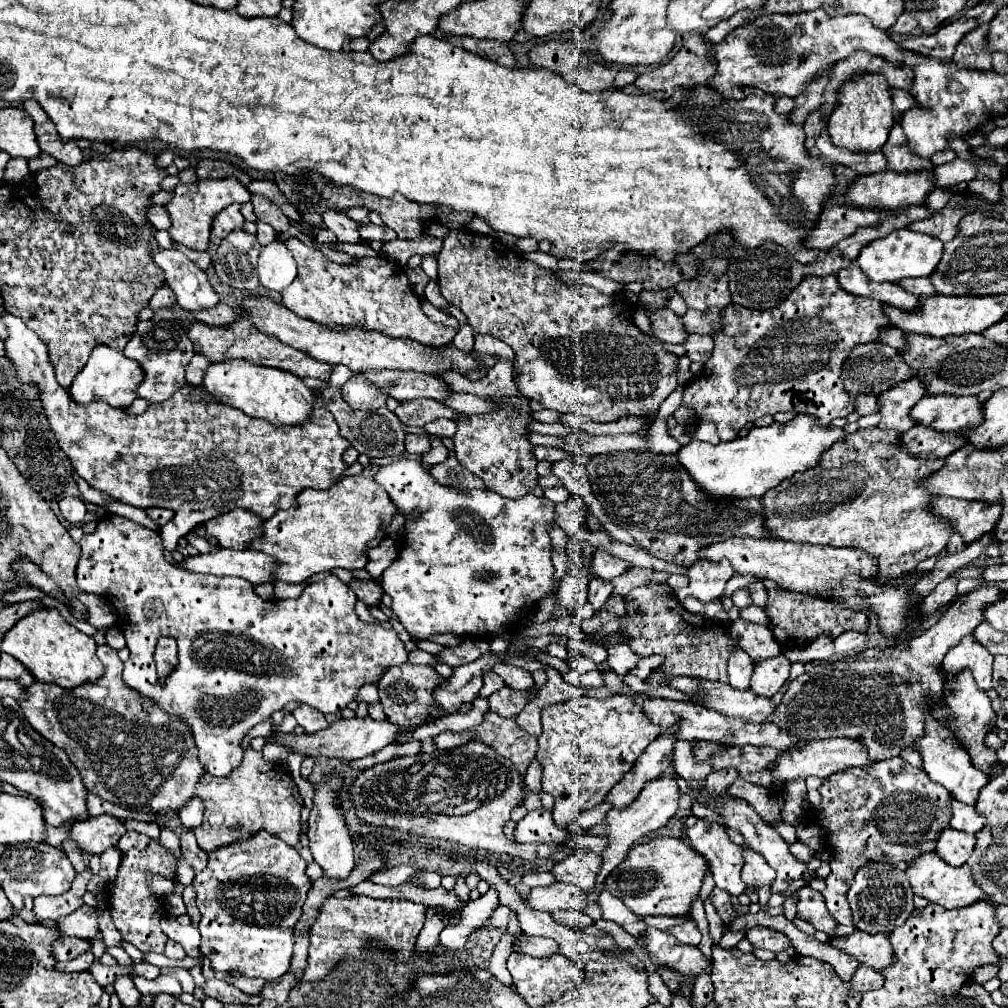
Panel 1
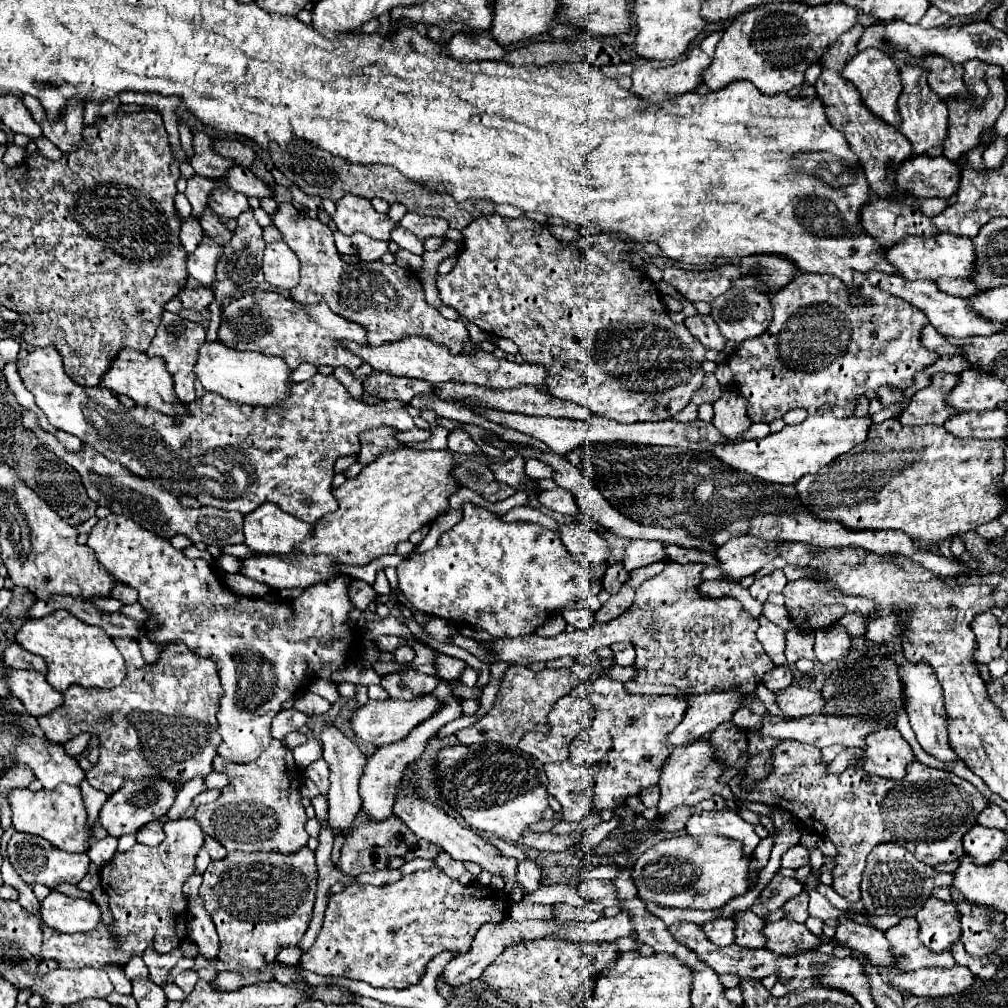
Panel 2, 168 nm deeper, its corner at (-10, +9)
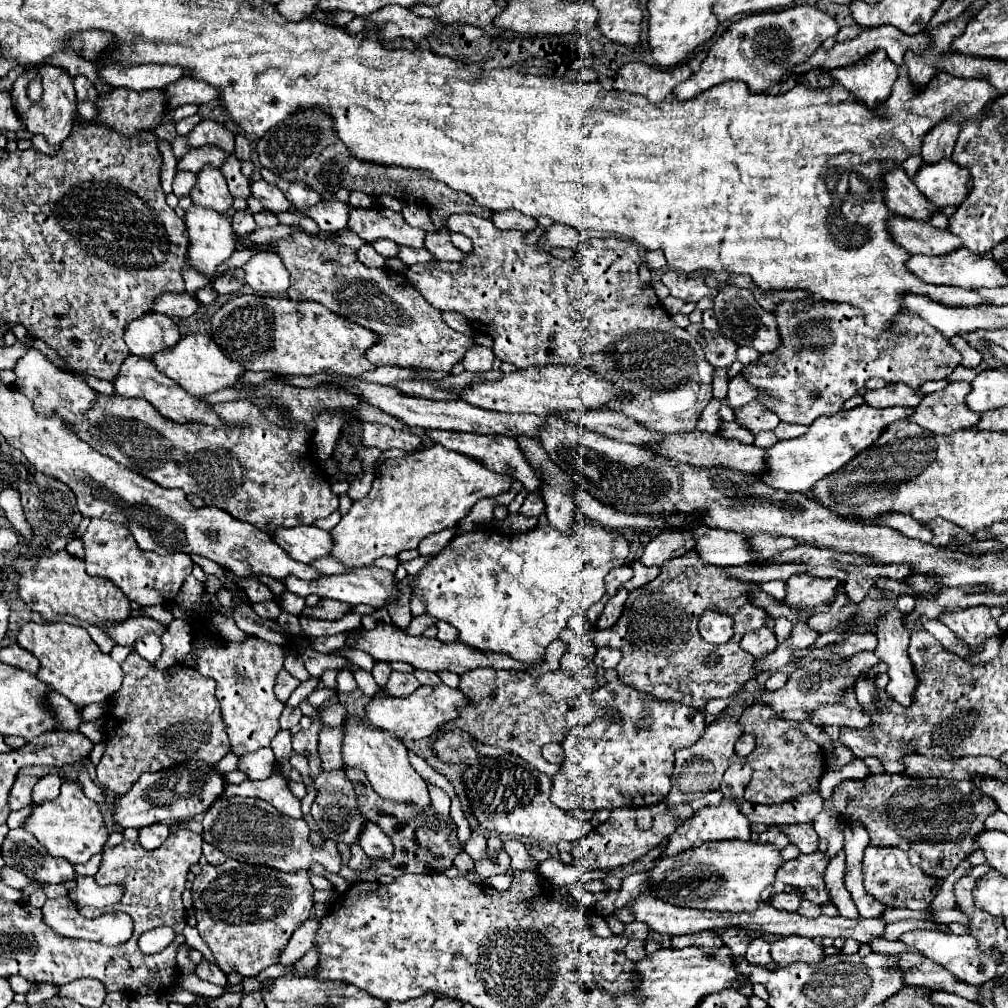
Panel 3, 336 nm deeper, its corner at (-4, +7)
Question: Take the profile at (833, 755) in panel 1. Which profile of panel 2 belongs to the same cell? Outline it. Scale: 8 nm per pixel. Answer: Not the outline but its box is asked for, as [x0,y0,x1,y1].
[855,727,917,779]

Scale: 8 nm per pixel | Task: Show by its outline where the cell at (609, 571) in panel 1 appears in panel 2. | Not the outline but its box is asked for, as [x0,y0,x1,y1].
[623,541,669,569]

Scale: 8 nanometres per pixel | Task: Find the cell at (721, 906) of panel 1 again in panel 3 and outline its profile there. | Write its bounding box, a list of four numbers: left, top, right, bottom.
[747,937,773,967]

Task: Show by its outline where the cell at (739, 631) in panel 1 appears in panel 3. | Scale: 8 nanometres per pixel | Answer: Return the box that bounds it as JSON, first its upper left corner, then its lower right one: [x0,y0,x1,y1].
[741,627,777,659]

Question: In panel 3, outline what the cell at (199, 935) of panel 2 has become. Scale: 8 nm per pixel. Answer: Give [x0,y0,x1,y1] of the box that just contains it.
[195,957,227,987]

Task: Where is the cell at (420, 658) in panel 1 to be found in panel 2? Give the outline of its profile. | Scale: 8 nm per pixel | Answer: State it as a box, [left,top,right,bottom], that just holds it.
[393,645,415,663]

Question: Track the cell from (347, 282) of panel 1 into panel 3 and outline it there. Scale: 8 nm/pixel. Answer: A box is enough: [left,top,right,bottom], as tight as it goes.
[273,225,475,373]

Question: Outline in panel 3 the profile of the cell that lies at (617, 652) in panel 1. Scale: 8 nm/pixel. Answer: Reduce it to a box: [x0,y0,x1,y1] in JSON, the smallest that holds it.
[595,647,621,669]

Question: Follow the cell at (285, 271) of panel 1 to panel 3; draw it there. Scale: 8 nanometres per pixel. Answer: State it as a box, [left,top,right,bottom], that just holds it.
[243,253,289,293]

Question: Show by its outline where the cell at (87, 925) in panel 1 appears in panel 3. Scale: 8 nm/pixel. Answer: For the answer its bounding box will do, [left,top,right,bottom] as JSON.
[43,897,133,945]

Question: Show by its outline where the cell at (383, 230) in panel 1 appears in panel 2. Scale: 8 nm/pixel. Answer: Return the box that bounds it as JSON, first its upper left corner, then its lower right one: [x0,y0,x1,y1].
[391,225,425,255]

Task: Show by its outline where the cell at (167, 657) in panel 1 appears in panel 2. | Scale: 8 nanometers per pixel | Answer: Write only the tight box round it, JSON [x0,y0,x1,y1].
[37,637,223,795]

